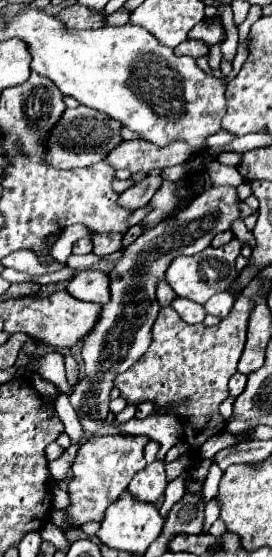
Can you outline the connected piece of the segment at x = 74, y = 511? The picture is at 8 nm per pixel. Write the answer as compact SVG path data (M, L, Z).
M89 436L85 444L79 448L73 466L71 466L71 480L67 486L69 506L63 510L69 528L81 528L87 522L103 522L105 510L111 502L119 498L119 494L129 486L131 478L137 470L145 468L145 444L149 442L147 436Z

